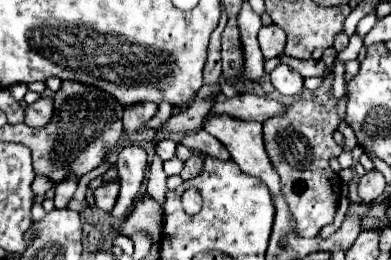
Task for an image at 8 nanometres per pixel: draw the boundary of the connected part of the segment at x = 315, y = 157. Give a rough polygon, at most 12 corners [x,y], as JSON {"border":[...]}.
{"border":[[336,92],[264,122],[296,234],[332,224]]}

